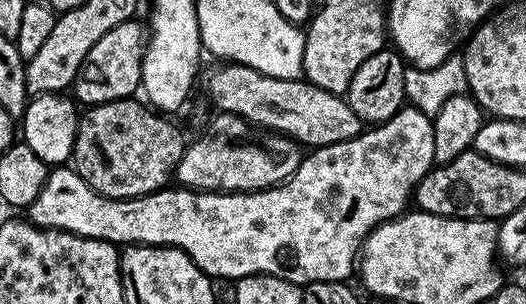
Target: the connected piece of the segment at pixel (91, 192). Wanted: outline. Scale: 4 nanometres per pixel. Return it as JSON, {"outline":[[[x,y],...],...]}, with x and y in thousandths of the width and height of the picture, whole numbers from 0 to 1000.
{"outline":[[[772,345],[760,365],[751,372],[751,385],[738,391],[734,405],[719,405],[703,414],[700,424],[688,428],[677,457],[667,464],[644,464],[637,477],[622,477],[620,484],[593,487],[574,520],[568,556],[561,556],[561,569],[551,589],[538,602],[527,605],[525,615],[510,615],[498,628],[479,628],[477,635],[430,635],[426,628],[363,628],[357,622],[308,622],[304,628],[289,628],[283,641],[268,641],[262,655],[205,655],[203,645],[192,641],[181,622],[173,622],[173,609],[165,609],[165,595],[158,595],[158,582],[150,582],[150,569],[141,563],[137,546],[108,543],[95,559],[89,595],[82,609],[82,622],[74,628],[74,648],[67,648],[67,661],[51,684],[53,730],[65,734],[70,747],[95,747],[106,760],[125,760],[127,766],[143,766],[158,780],[173,780],[175,786],[194,786],[205,799],[221,799],[224,806],[274,806],[278,813],[338,813],[352,839],[367,849],[367,868],[390,895],[392,905],[407,921],[437,918],[449,924],[471,905],[511,901],[523,911],[542,914],[549,928],[578,938],[584,931],[605,931],[606,924],[629,924],[644,931],[662,921],[663,901],[673,901],[675,882],[683,865],[686,816],[694,796],[694,783],[715,753],[722,734],[736,734],[743,720],[753,720],[759,707],[772,704],[774,684],[779,678],[781,658],[787,651],[797,595],[804,595],[804,582],[814,563],[821,563],[827,539],[827,438],[823,434],[823,395],[817,382],[804,375],[797,355],[783,345]]]}

